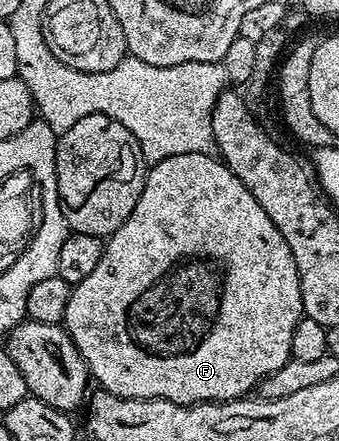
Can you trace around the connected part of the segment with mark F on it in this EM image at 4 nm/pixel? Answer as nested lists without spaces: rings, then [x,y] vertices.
[[[184,153],[153,164],[146,172],[144,189],[140,193],[140,201],[136,201],[136,209],[132,209],[128,221],[124,221],[124,225],[120,225],[120,229],[116,229],[116,233],[109,236],[105,244],[95,271],[89,277],[84,277],[84,281],[71,286],[64,320],[67,333],[72,337],[76,349],[80,349],[93,382],[101,390],[119,395],[121,399],[167,399],[187,405],[226,403],[230,399],[249,396],[253,392],[250,390],[253,387],[255,390],[264,377],[276,373],[280,365],[291,359],[292,333],[304,318],[300,277],[292,249],[288,249],[288,241],[280,237],[280,229],[272,225],[272,217],[260,209],[260,201],[256,201],[256,197],[244,189],[240,177],[236,177],[236,173],[232,173],[221,158],[213,154]]]

